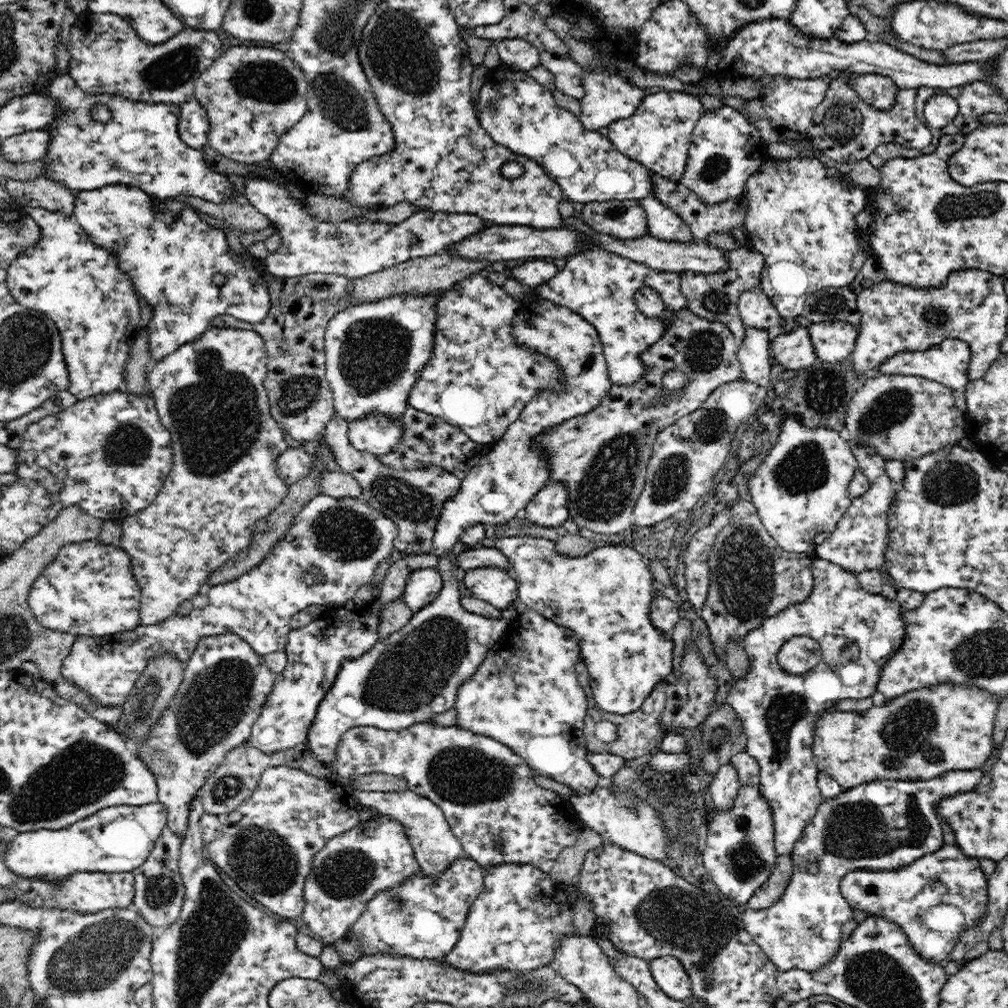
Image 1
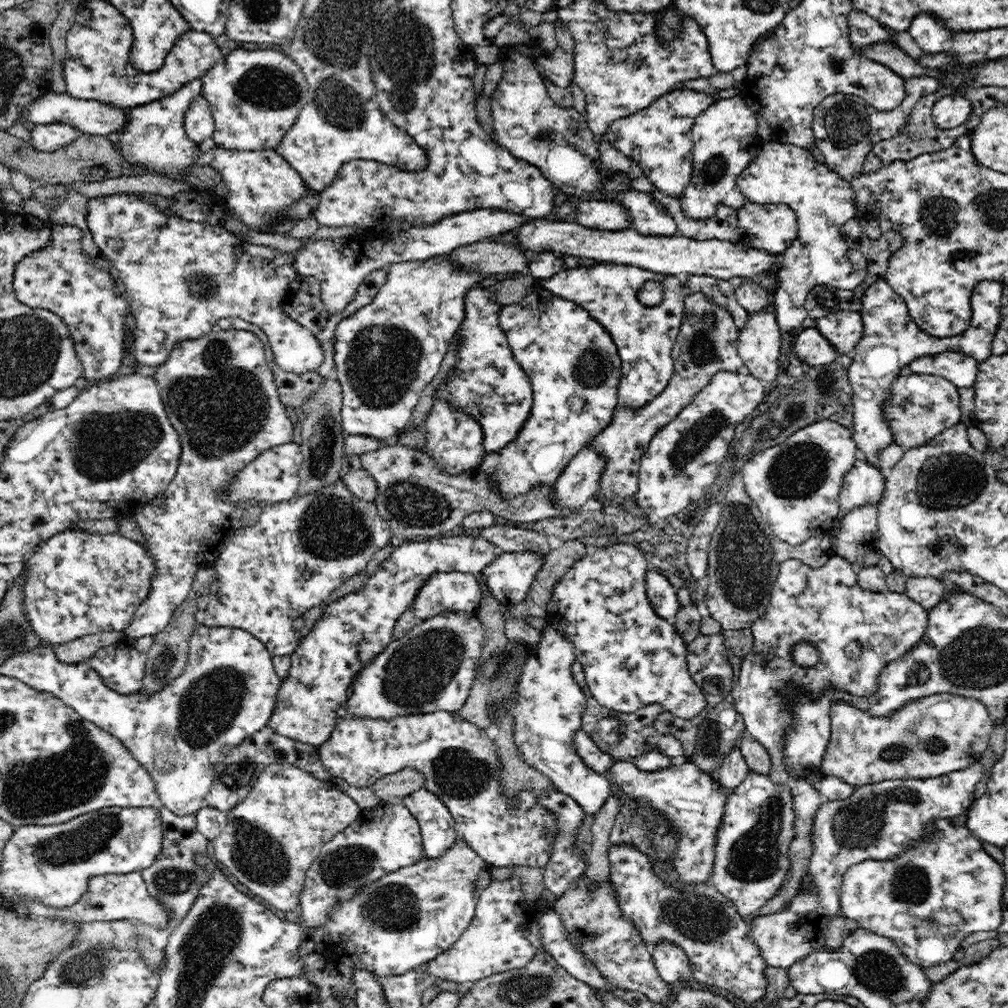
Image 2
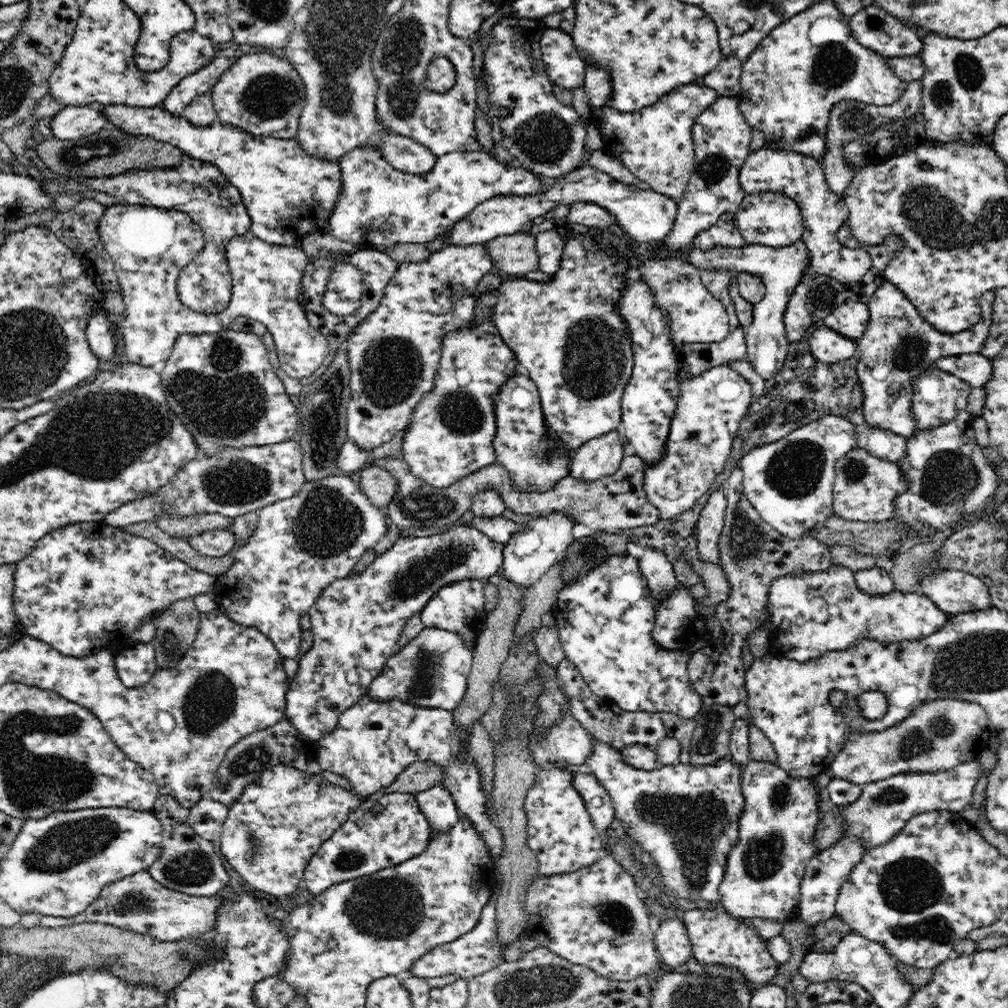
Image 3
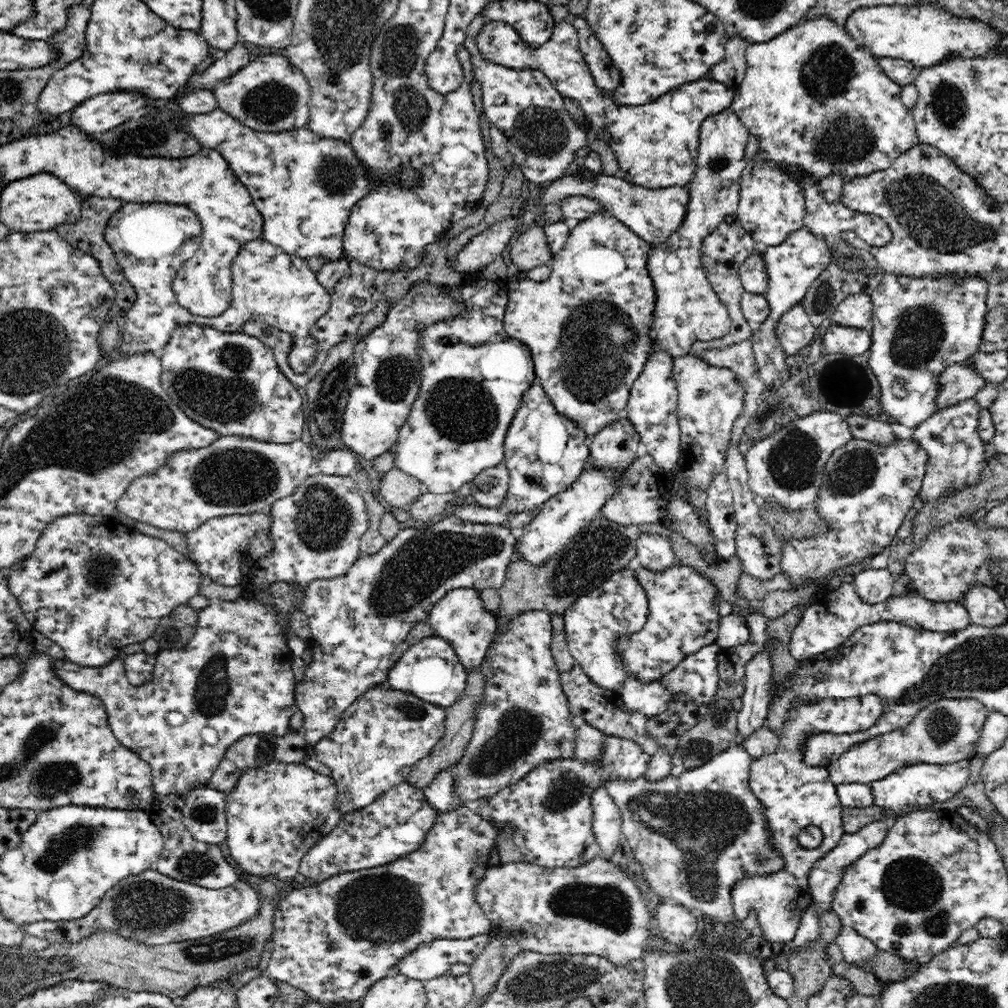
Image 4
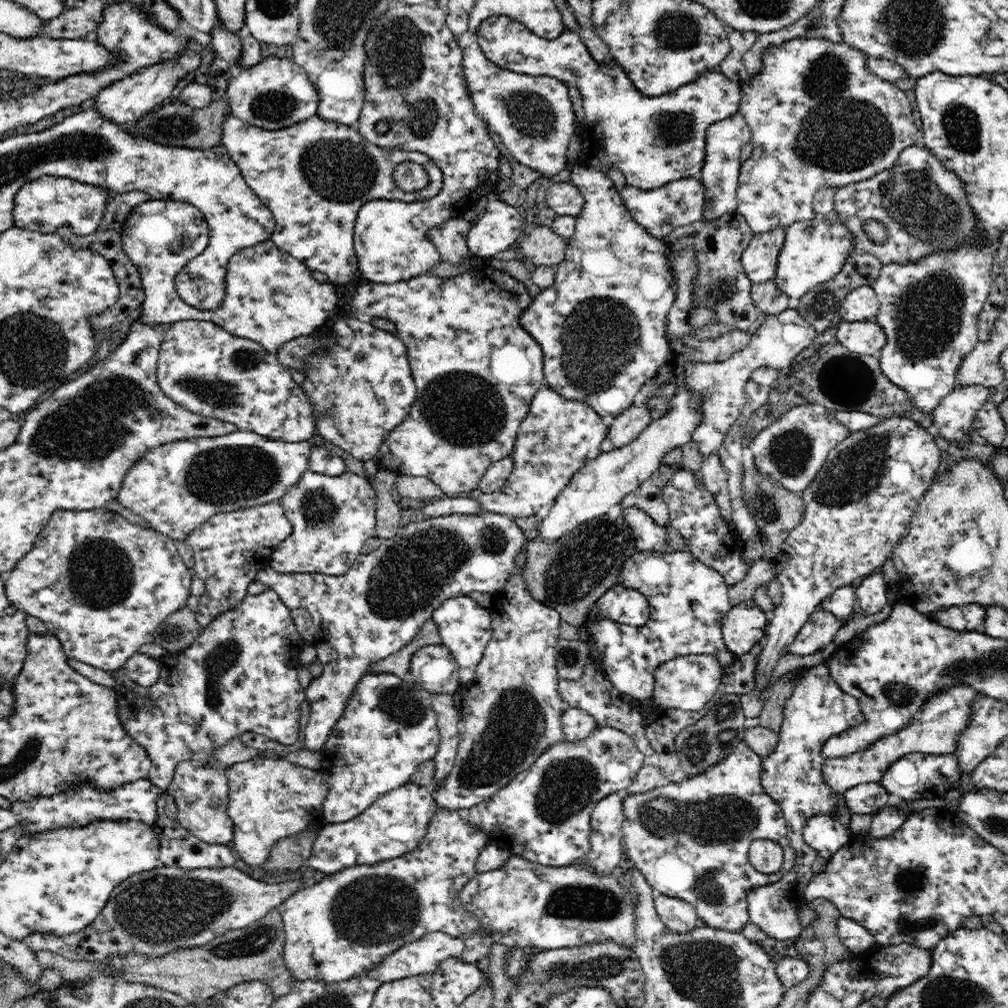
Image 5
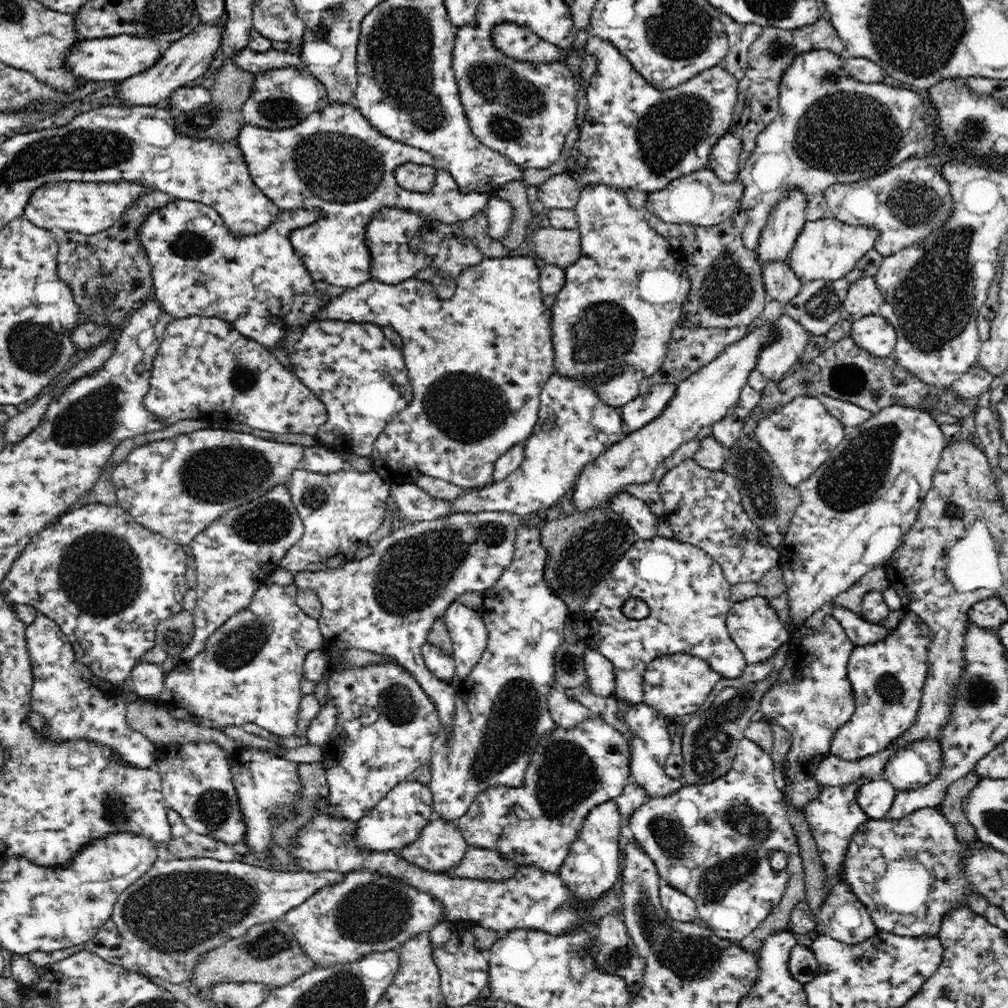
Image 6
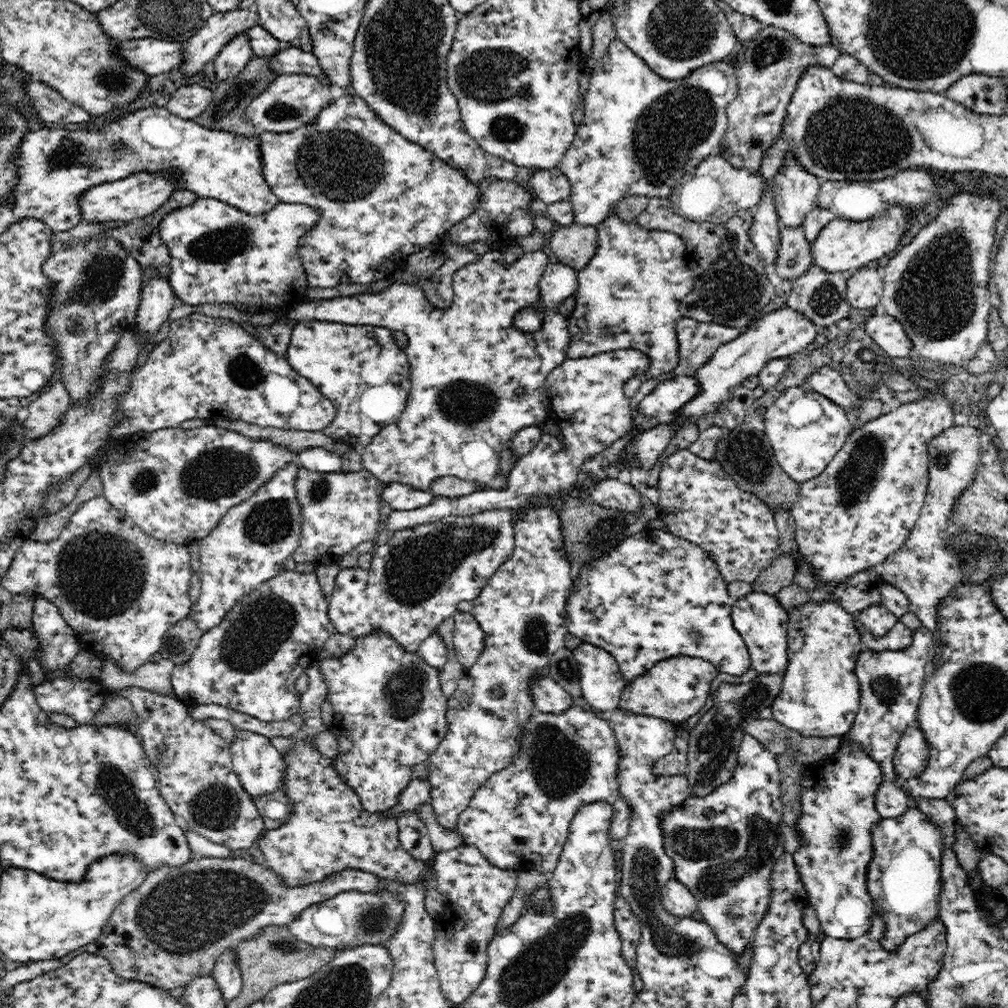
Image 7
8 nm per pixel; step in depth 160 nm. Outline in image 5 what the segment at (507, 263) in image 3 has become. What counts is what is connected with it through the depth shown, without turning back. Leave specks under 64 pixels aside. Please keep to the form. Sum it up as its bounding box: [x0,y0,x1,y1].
[520,226,570,267]

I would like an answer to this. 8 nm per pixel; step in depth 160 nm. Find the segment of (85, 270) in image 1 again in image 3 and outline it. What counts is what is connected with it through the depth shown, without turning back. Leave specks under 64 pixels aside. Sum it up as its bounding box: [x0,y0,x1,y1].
[86,308,114,363]

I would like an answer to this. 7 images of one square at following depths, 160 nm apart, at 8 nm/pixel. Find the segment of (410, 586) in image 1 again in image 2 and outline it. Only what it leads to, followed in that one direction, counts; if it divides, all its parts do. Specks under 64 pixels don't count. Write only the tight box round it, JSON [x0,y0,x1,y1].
[410,571,482,621]

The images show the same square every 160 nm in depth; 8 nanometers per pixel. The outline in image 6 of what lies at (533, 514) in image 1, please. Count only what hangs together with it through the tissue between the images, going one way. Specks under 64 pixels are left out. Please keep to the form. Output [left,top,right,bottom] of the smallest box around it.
[620,382,676,434]

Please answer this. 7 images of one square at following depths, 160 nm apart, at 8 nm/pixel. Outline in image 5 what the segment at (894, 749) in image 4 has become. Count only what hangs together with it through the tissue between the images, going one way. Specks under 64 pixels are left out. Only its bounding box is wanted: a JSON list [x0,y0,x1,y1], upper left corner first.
[821,683,978,794]

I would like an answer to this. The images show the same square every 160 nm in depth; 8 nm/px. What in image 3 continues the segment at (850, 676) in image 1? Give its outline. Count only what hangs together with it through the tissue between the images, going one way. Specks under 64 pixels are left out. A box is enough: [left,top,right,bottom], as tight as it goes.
[765,565,950,662]

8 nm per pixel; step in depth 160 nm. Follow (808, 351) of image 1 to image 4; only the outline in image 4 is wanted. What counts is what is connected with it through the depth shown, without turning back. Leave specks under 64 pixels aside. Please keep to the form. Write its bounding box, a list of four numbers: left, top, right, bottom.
[822,323,871,355]

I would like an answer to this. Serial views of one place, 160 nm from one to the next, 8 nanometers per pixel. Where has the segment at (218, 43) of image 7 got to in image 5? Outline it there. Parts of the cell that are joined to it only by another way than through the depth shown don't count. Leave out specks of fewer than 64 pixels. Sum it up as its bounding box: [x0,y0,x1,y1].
[95,39,204,124]

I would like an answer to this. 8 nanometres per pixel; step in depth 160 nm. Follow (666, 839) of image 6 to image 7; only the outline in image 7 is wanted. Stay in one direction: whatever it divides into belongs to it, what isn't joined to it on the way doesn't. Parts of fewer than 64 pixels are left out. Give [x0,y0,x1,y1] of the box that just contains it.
[662,733,786,956]

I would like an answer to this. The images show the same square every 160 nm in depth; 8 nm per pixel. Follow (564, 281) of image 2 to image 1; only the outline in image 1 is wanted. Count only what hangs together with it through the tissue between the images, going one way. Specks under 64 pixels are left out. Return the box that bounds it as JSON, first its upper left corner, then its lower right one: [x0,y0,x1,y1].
[535,248,687,386]

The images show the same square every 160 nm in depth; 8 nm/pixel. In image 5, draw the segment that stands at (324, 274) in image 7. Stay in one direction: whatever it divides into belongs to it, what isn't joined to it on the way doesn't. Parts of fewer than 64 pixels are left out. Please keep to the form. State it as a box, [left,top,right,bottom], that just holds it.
[221,115,443,286]

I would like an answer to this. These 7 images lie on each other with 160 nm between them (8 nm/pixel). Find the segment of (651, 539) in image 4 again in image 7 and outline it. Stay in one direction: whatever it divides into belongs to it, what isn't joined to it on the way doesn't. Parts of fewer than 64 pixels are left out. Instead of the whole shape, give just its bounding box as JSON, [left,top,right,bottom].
[590,478,646,511]

